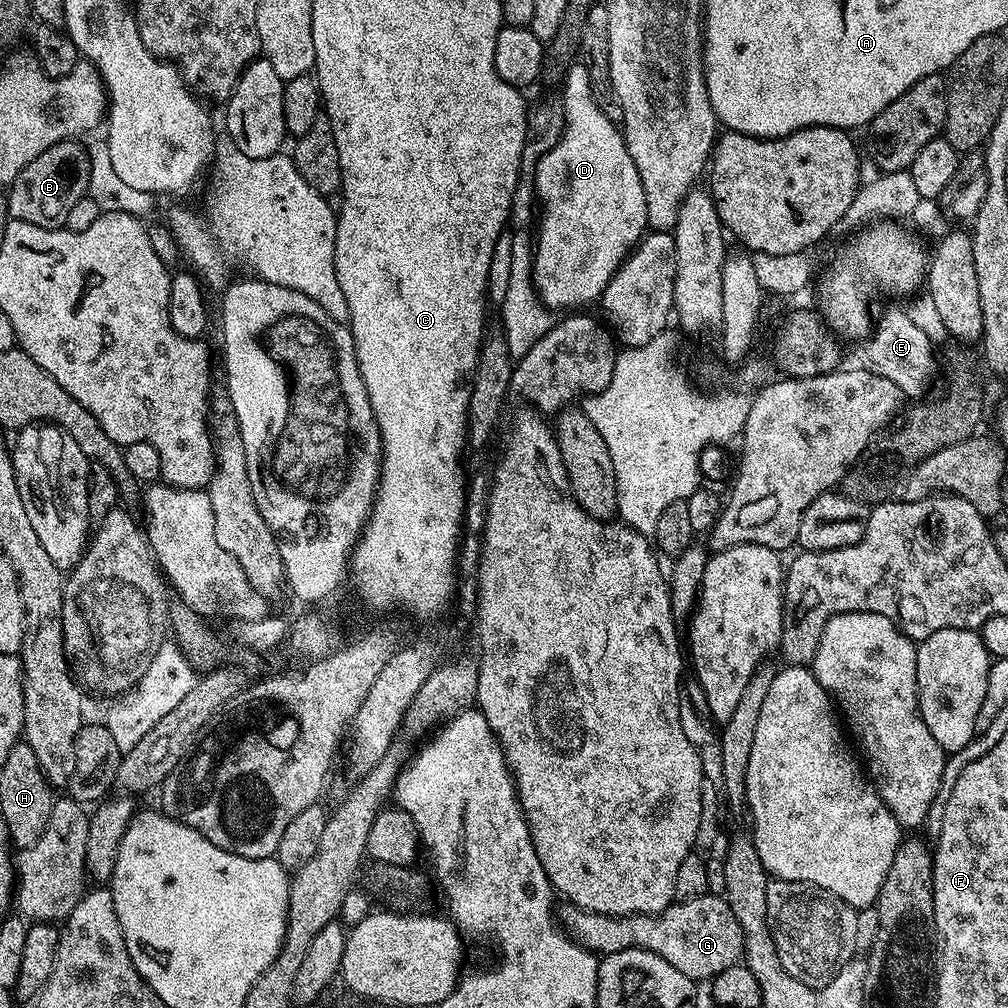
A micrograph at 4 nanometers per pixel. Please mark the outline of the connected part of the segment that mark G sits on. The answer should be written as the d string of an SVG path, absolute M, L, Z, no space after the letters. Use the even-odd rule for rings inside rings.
M704 896L676 900L654 916L607 916L580 908L577 904L561 903L558 923L576 943L589 952L619 954L622 950L641 948L645 954L670 962L674 970L682 970L686 978L697 982L711 981L722 970L741 963L744 954L742 926L734 918L734 910L723 896Z

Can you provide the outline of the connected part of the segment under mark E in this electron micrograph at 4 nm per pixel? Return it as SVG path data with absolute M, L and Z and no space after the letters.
M903 307L888 308L877 320L875 317L870 335L859 341L855 348L855 363L859 367L882 374L882 378L890 378L890 382L894 382L894 386L898 386L898 390L908 398L923 397L927 393L924 391L932 384L932 375L938 372L937 349L921 328L914 326Z

